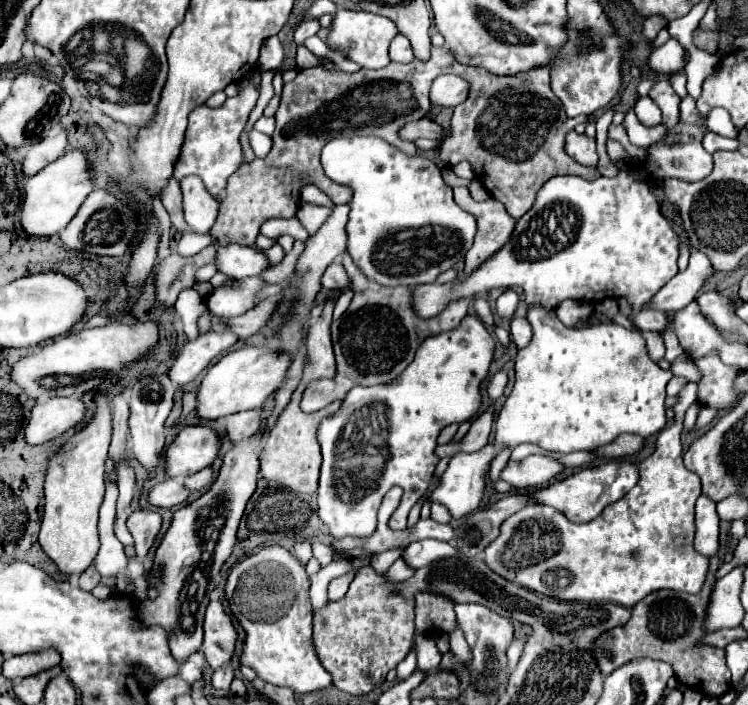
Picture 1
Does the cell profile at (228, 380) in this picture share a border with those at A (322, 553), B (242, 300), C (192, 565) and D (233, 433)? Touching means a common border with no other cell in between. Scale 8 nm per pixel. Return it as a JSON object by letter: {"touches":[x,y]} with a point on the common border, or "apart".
{"A":"apart","B":"apart","C":{"touches":[265,401]},"D":{"touches":[238,412]}}

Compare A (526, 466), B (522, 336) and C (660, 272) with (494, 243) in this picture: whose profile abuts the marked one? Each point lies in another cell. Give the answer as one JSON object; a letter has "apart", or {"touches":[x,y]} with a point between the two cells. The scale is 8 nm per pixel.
{"A":"apart","B":"apart","C":{"touches":[494,252]}}

